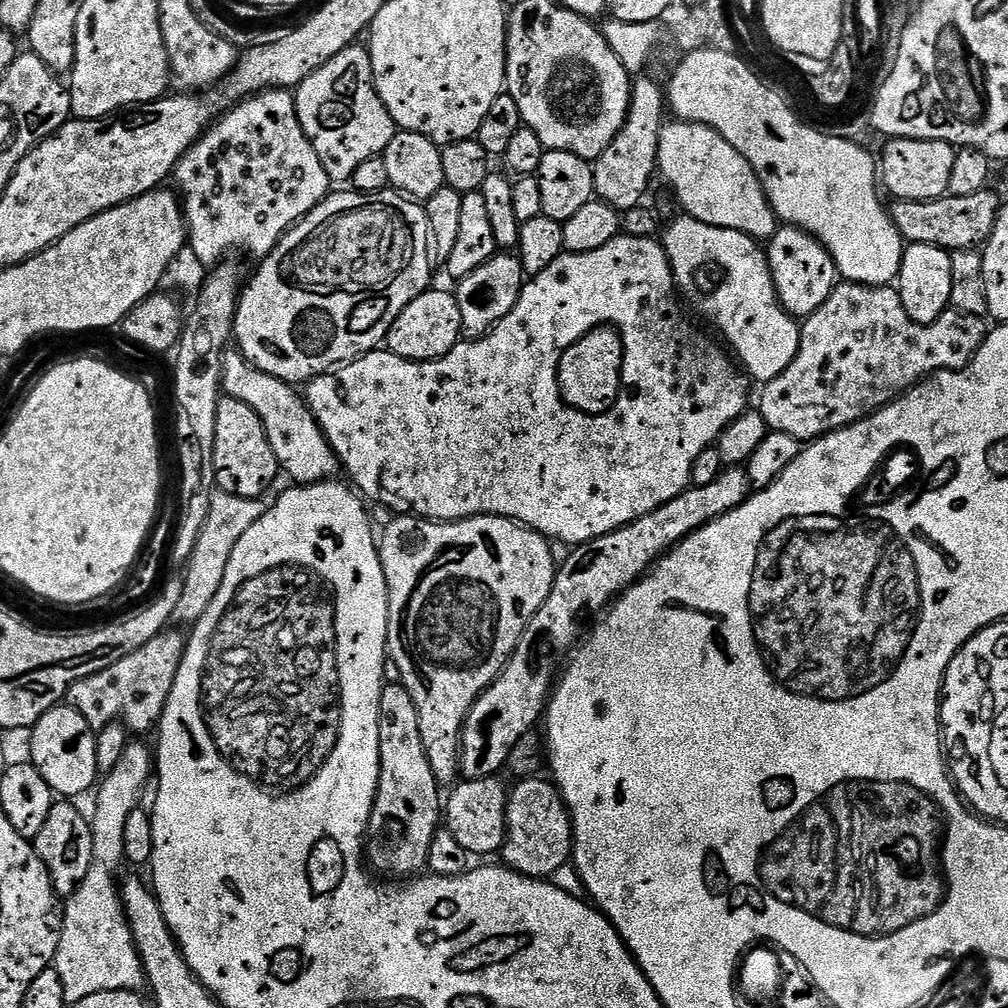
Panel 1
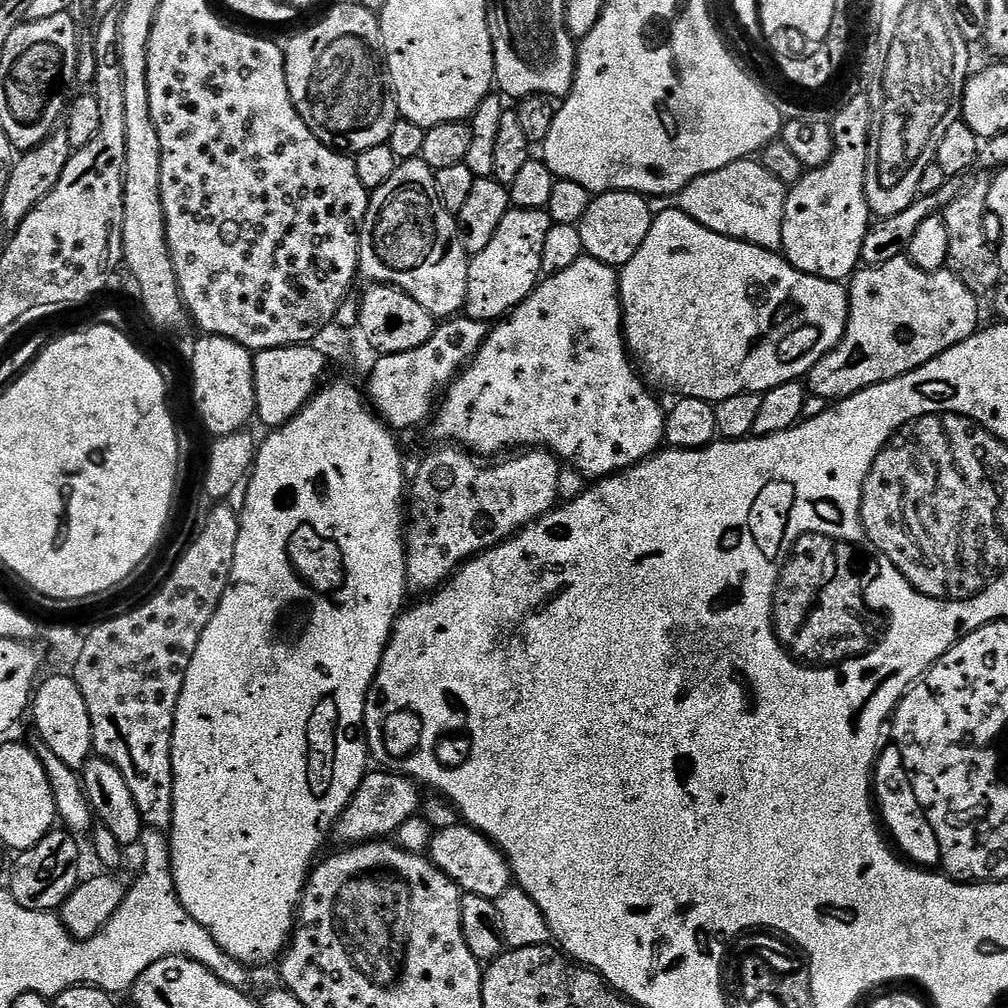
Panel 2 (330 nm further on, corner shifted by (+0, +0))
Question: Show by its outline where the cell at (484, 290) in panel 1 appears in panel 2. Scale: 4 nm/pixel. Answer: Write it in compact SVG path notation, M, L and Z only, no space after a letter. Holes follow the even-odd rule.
M514 206L502 218L502 226L498 226L490 246L468 261L468 294L464 303L467 319L499 321L536 289L544 272L542 252L552 226L551 218L542 208L526 210Z

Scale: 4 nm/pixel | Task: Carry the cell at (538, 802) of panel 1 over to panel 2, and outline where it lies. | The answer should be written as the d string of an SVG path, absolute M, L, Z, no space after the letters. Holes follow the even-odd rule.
M463 822L449 829L437 831L433 835L430 859L438 870L446 873L460 887L461 893L464 894L478 894L487 900L496 901L514 884L512 865L508 863L508 857L478 829L469 828Z

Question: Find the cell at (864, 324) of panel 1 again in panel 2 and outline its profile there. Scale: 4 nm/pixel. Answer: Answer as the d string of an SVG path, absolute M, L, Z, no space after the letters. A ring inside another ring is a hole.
M907 255L898 258L890 258L890 262L882 262L882 266L874 266L869 264L861 267L859 271L851 277L848 289L848 325L844 331L844 337L837 342L836 346L829 350L818 363L808 371L806 377L806 387L809 393L818 395L819 398L826 398L830 402L839 402L850 398L854 394L858 394L862 390L866 390L870 386L878 386L882 382L890 382L899 376L905 376L907 372L918 370L922 366L926 366L926 362L936 360L946 350L950 350L954 346L958 346L958 342L962 342L966 338L973 336L981 327L980 324L980 304L981 301L972 291L962 282L962 278L958 278L954 273L941 270L939 272L927 272L918 266L914 266L914 262L909 260Z

